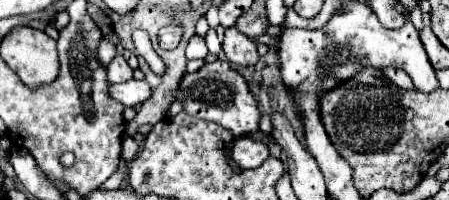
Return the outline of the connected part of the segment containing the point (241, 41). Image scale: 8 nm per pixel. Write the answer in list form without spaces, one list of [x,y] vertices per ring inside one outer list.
[[[236,27],[226,29],[222,49],[224,49],[226,59],[240,67],[256,65],[256,61],[260,59],[258,51],[256,51],[256,43],[252,39],[248,39],[246,35],[240,35],[240,31],[236,31]]]

